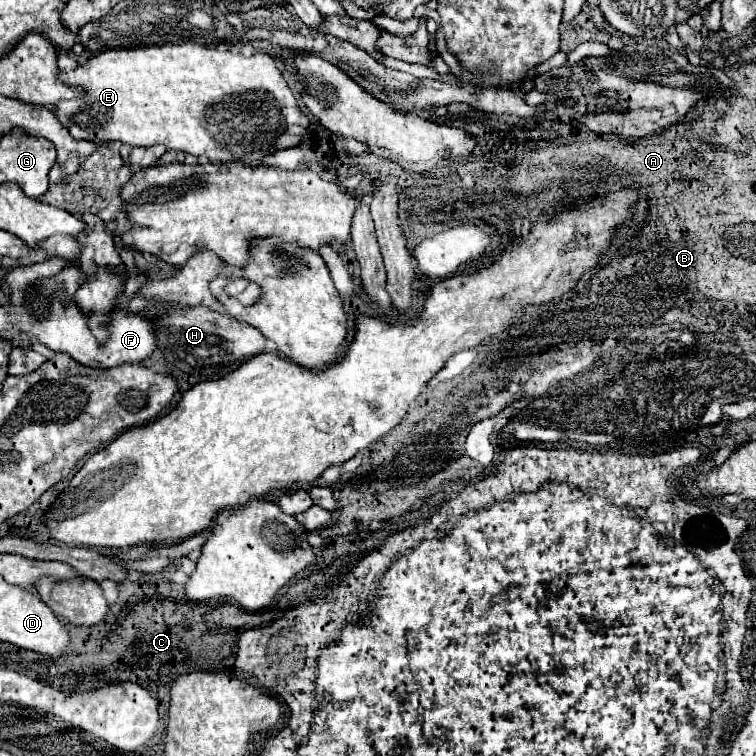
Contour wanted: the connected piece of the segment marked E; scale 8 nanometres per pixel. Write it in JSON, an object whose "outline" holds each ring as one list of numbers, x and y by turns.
{"outline":[[180,43,180,45,150,45,150,47,134,47,134,49,108,49,102,51,94,57,90,57,84,65,80,63,76,69,60,69,60,79,64,83,70,85,80,85,86,95,82,99,70,99,70,101,60,101,54,105,54,115,58,115,60,123,70,131,70,135,74,135,76,139,90,139,90,141,120,141,132,147,150,147,156,143,166,145,166,149,174,149,174,151,182,151,182,153,190,153,196,157,208,157,210,161,220,161,220,163,242,163,242,165,252,165,252,163,260,163,268,153,280,151,280,149,290,149,294,145,300,143,302,135,308,131,308,117,300,111,294,93,290,91,290,87,286,85,286,81,282,79,280,69,276,67,274,59,268,57,264,51,256,51,250,57,244,57,242,53,232,53,232,51,218,51,218,49,208,49,202,47,198,43]]}

